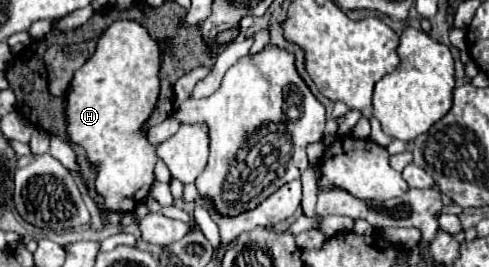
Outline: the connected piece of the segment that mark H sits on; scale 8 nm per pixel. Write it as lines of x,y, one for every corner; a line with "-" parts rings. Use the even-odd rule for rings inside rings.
128,19
116,21
100,35
100,39
96,41
96,53
74,73
74,79
66,93
68,137
70,141
82,145
88,153
90,163
98,167
96,193
104,195
104,205
120,213
136,209
150,193
150,187
154,183
154,165
158,155
156,147
146,141
142,125
154,111
160,93
158,55
158,43
148,35
148,31
140,23

